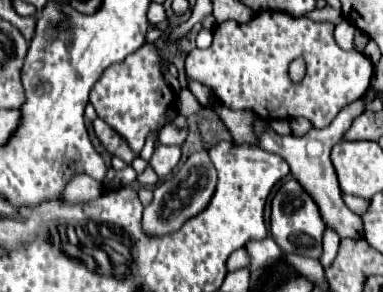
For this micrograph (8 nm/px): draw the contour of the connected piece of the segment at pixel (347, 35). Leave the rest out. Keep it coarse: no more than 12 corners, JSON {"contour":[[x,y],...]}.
{"contour":[[347,20],[335,26],[343,50],[355,50],[355,26]]}

